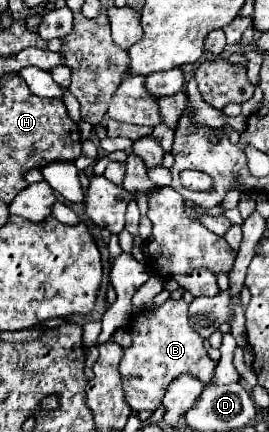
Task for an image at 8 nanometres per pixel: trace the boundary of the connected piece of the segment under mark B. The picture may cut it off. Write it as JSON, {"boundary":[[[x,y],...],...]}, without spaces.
{"boundary":[[[167,299],[161,307],[155,307],[155,309],[143,309],[143,311],[137,311],[129,317],[129,333],[131,333],[131,347],[125,349],[123,353],[123,359],[119,363],[119,373],[121,373],[121,381],[123,381],[123,389],[125,389],[125,401],[129,403],[131,409],[135,411],[155,411],[159,405],[161,405],[161,397],[165,395],[165,389],[167,385],[181,373],[189,373],[193,377],[197,377],[199,381],[203,383],[209,383],[213,379],[213,373],[215,373],[215,367],[217,367],[217,361],[213,361],[205,347],[203,347],[203,337],[199,337],[191,325],[189,325],[189,319],[187,319],[187,303],[183,299],[179,301],[173,301],[173,299]]]}

